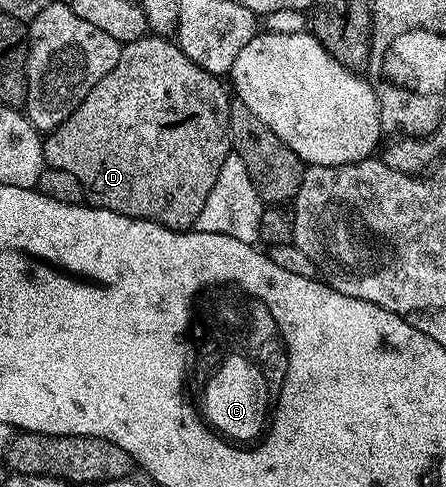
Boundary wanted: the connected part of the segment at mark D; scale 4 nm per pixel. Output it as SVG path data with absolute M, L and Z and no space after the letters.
M144 36L120 49L113 69L81 100L81 104L55 130L43 138L43 160L81 180L84 195L103 210L161 224L170 230L194 227L231 143L229 90L214 74L205 72L170 37Z

